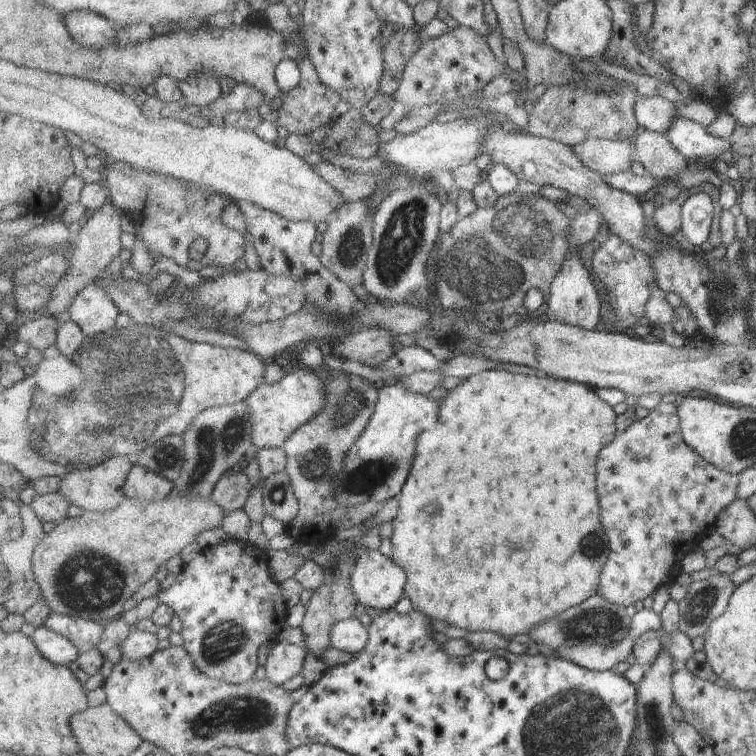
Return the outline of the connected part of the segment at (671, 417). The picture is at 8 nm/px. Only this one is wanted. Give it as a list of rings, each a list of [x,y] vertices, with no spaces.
[[[661,402],[650,410],[646,418],[620,432],[598,457],[602,522],[609,532],[609,543],[613,548],[611,561],[602,573],[599,593],[625,607],[654,596],[658,586],[670,586],[678,579],[680,560],[692,552],[694,542],[700,538],[696,534],[696,524],[704,524],[702,532],[706,534],[712,524],[712,504],[719,504],[722,508],[737,498],[738,475],[718,470],[686,444],[681,435],[677,407],[677,404]]]

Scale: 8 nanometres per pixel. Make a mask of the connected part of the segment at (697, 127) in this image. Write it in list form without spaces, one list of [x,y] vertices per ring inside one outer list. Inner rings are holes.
[[[684,117],[676,119],[666,133],[674,148],[688,161],[712,161],[721,152],[731,151],[729,139],[706,133],[706,127]]]

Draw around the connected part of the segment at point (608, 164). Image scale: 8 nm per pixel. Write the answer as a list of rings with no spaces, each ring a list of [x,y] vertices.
[[[590,139],[574,147],[582,162],[592,170],[604,176],[620,174],[632,170],[635,159],[634,139],[611,141],[608,139]]]

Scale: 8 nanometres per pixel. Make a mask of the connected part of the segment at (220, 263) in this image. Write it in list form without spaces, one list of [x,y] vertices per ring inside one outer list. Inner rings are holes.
[[[108,166],[103,171],[105,173],[105,183],[110,190],[111,200],[124,210],[128,217],[129,225],[136,225],[143,232],[151,253],[156,256],[155,260],[162,255],[174,259],[178,265],[184,268],[202,272],[206,266],[230,268],[230,266],[234,266],[236,262],[240,262],[246,256],[246,246],[248,246],[249,242],[246,240],[244,233],[226,226],[220,220],[222,210],[232,203],[230,198],[226,198],[222,194],[210,195],[203,191],[190,191],[187,188],[188,182],[175,177],[170,178],[169,175],[162,175],[161,173],[144,172],[143,170],[140,175],[131,177],[126,173],[117,171],[115,167]],[[200,237],[209,240],[209,251],[202,260],[196,260],[191,255],[191,246]]]

